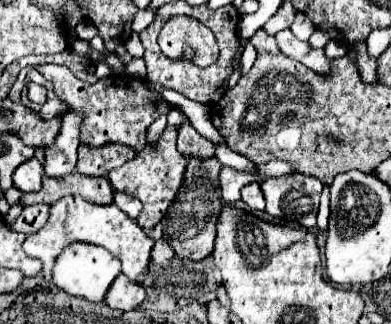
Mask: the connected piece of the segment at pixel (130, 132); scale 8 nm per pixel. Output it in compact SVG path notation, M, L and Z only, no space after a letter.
M44 64L36 66L40 74L52 76L54 92L60 100L68 102L70 110L84 114L82 134L80 140L88 146L102 146L110 142L120 142L136 152L140 152L146 146L146 130L148 126L162 114L170 112L170 104L162 100L160 94L150 92L144 80L136 80L130 76L112 76L102 78L96 84L88 86L86 82L78 80L68 68L56 66L56 64Z

